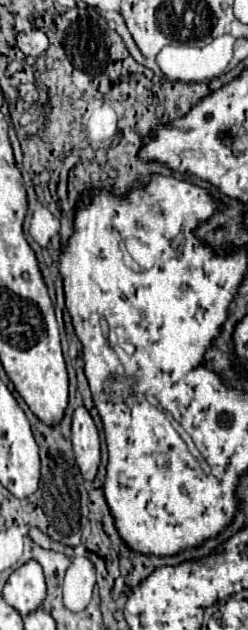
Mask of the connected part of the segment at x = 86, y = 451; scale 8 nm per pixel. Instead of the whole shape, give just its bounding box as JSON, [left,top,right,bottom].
[72,407,100,481]

